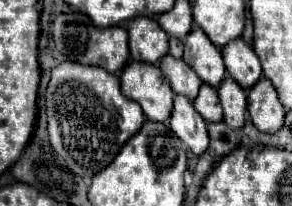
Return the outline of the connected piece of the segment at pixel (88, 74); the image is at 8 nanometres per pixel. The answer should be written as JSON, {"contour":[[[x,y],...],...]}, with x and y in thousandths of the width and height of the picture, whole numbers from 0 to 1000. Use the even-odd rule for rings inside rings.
{"contour":[[[271,306],[195,316],[175,345],[154,471],[175,714],[229,782],[250,840],[284,859],[318,859],[360,820],[497,597],[483,519],[414,451],[408,374],[346,345],[346,325],[291,325]]]}

